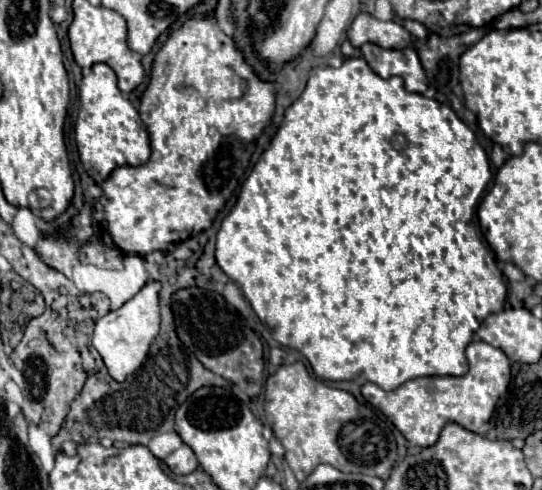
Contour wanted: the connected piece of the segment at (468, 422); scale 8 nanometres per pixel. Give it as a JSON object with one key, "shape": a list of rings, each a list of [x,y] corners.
{"shape":[[[482,340],[470,342],[466,348],[466,354],[468,354],[470,370],[464,376],[414,378],[390,392],[382,390],[380,386],[372,382],[366,382],[362,386],[362,396],[370,404],[374,404],[378,410],[382,410],[410,444],[416,444],[420,448],[434,446],[434,442],[438,442],[442,428],[448,422],[456,422],[470,432],[478,432],[480,426],[492,418],[498,398],[508,388],[510,360],[506,358],[506,354],[502,354],[502,350]]]}

